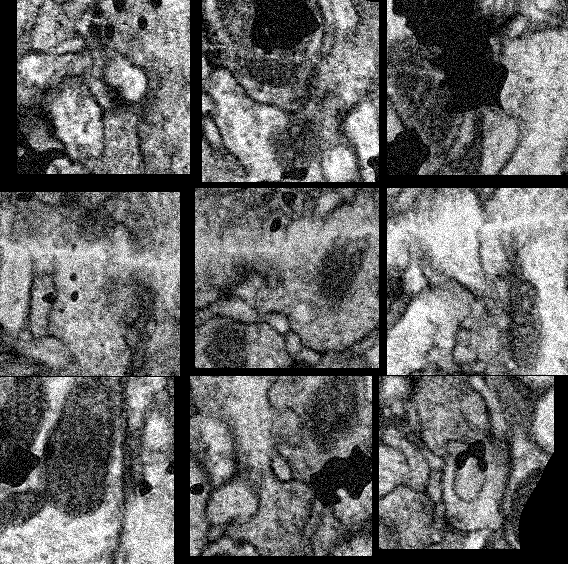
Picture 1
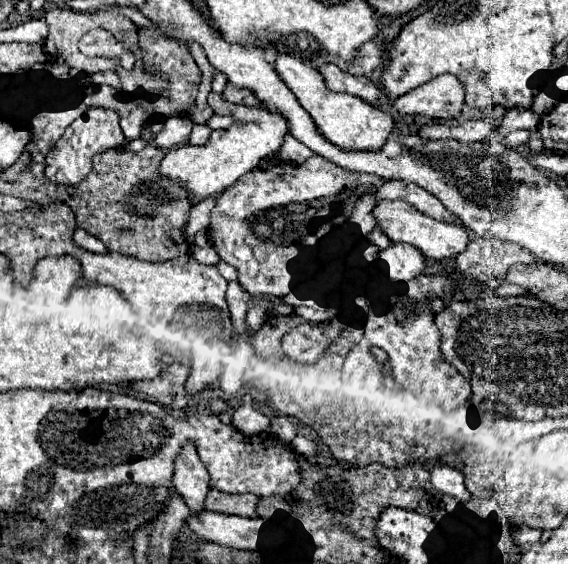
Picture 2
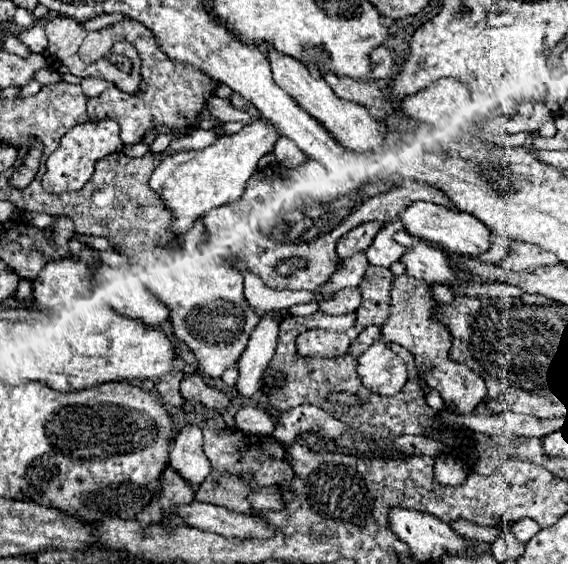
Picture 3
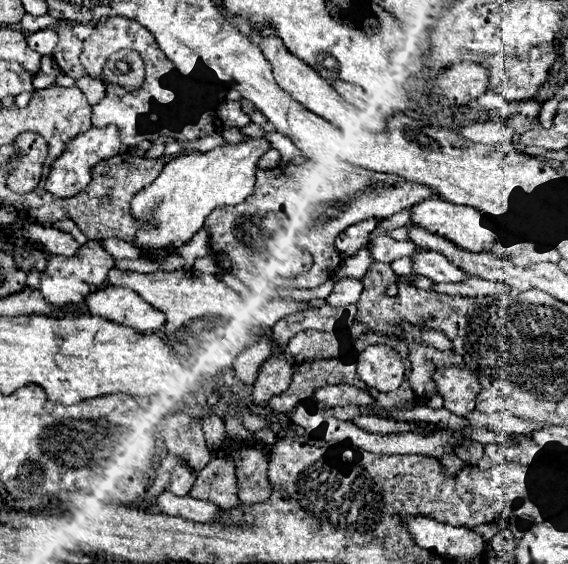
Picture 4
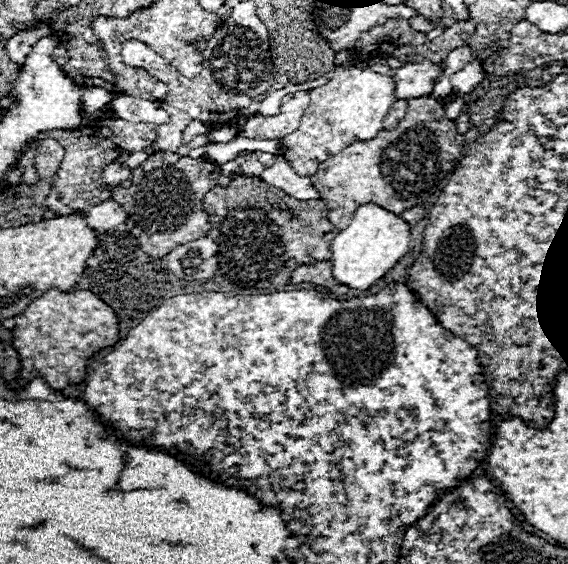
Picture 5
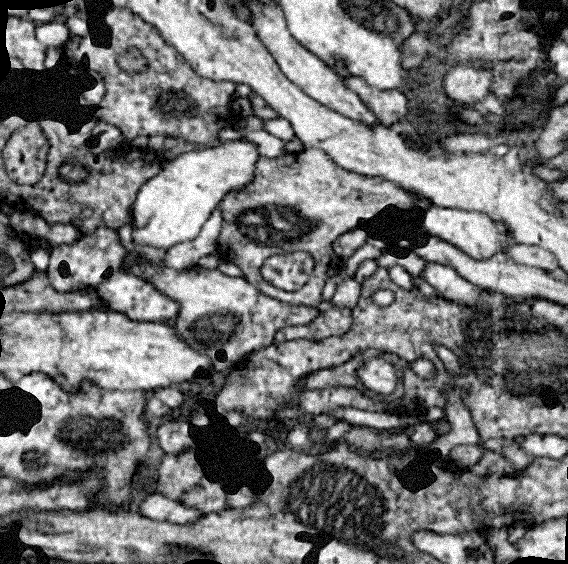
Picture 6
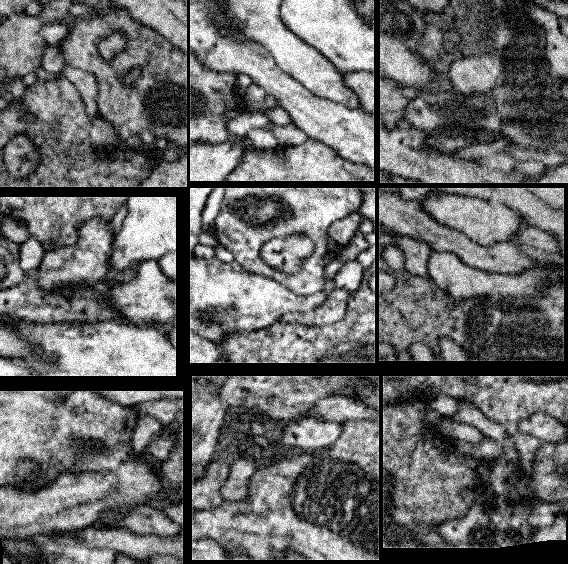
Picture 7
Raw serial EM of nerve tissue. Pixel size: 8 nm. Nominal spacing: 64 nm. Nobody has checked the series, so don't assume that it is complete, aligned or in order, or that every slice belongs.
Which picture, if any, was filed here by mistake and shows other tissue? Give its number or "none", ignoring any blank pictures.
5

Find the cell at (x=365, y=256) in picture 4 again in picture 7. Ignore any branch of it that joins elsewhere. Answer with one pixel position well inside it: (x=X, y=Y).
(x=367, y=257)

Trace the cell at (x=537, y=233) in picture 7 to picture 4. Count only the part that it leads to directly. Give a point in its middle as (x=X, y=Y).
(x=520, y=251)

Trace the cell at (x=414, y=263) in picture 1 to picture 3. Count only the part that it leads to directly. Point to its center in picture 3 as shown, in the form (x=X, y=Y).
(x=287, y=153)

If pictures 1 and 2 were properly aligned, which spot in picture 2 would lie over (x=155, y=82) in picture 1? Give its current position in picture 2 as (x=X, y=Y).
(x=452, y=460)

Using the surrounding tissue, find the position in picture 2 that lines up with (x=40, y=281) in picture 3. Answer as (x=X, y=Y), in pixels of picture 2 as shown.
(x=40, y=277)

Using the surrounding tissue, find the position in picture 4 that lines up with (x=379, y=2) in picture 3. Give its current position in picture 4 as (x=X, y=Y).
(x=383, y=5)

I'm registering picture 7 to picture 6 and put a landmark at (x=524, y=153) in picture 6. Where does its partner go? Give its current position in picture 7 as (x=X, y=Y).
(x=525, y=148)

